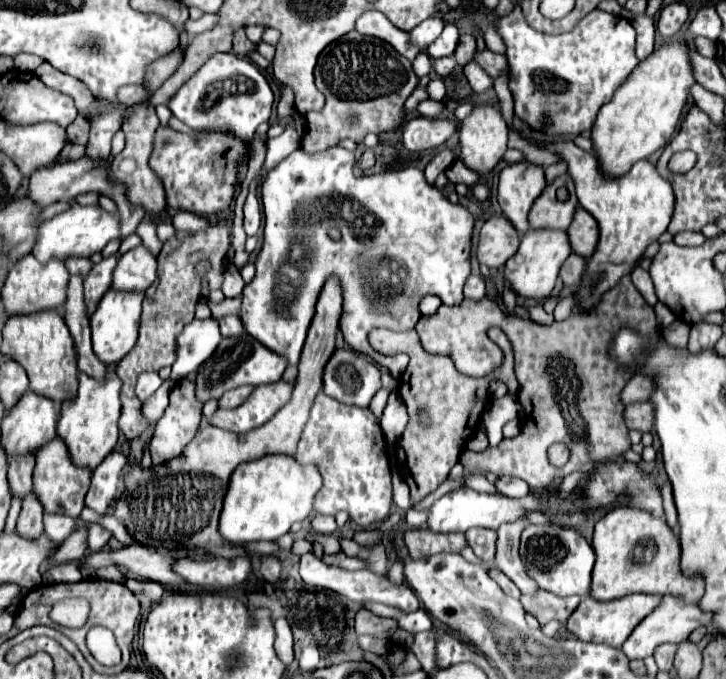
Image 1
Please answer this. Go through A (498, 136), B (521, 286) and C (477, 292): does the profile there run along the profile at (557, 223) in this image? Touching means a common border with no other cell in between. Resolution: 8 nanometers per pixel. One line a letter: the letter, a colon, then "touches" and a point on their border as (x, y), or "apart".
A: apart
B: touches (548, 229)
C: apart

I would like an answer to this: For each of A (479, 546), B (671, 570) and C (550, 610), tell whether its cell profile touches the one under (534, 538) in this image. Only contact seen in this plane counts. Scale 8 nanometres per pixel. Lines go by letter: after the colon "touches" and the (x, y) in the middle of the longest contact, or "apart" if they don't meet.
A: apart
B: touches (593, 566)
C: touches (559, 595)

